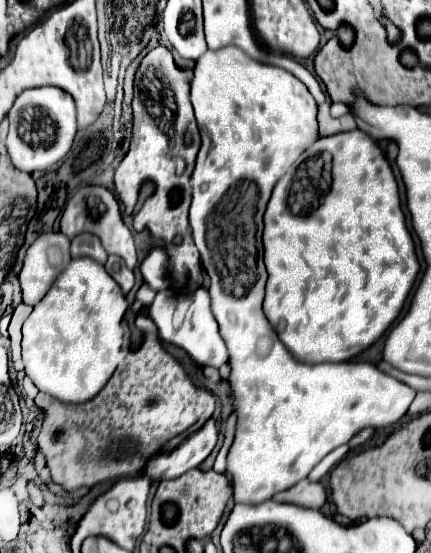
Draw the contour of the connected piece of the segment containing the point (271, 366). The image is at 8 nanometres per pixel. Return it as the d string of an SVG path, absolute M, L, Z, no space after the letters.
M223 47L217 51L207 51L203 57L197 59L195 65L195 77L191 81L191 103L195 109L195 117L197 117L197 125L199 125L199 133L201 133L201 149L197 155L197 165L193 171L193 203L189 209L189 223L193 229L193 239L195 245L201 253L201 263L207 271L207 275L211 277L211 287L209 287L209 295L211 295L211 311L219 323L219 333L227 343L229 349L229 363L231 363L231 389L235 395L235 411L239 415L237 421L237 433L235 433L235 441L229 449L227 455L227 473L233 479L233 487L235 487L235 501L237 503L247 503L247 505L257 505L261 501L267 501L273 497L273 493L285 491L289 487L293 487L295 483L299 483L301 479L305 479L309 475L309 471L335 447L347 443L357 431L361 431L363 427L389 427L393 423L397 423L409 409L411 401L415 399L415 389L397 381L395 377L385 375L383 371L379 371L373 363L367 361L347 361L347 363L317 363L317 365L309 365L309 363L301 363L297 359L291 357L291 353L283 347L283 343L279 341L277 333L271 329L267 317L263 315L261 303L263 303L263 295L265 295L265 281L267 281L267 271L263 265L263 243L261 243L261 233L263 233L263 213L267 207L267 201L271 197L271 191L275 187L275 183L283 177L283 173L293 165L295 157L299 157L303 153L303 149L311 147L317 139L319 139L319 127L317 127L317 103L311 97L311 93L307 89L303 89L303 83L299 83L299 79L291 73L287 73L281 67L275 65L265 65L259 63L255 59L251 59L247 53L243 53L239 47Z

